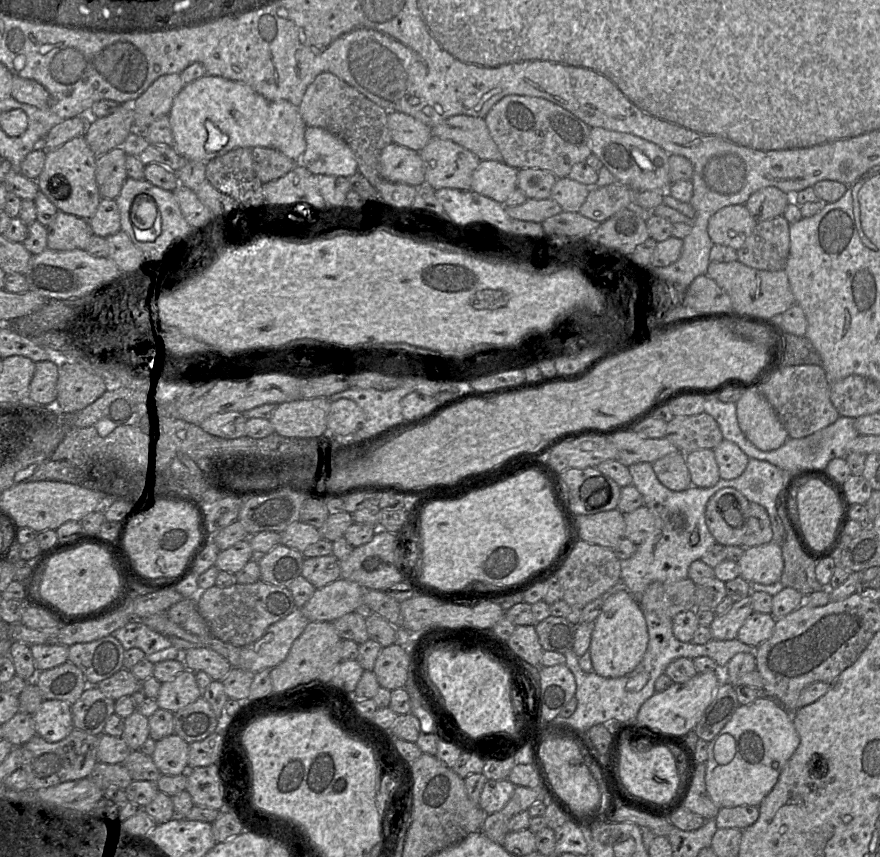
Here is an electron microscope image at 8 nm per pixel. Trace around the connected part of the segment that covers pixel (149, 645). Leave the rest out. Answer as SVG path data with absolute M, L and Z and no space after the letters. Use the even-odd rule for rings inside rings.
M130 621L112 634L125 650L141 649L145 655L151 655L172 646L171 641L160 633L150 629L141 621Z

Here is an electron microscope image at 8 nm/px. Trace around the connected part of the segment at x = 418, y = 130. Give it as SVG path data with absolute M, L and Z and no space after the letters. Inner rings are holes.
M388 112L388 126L393 143L415 152L421 151L432 138L431 128L403 113Z

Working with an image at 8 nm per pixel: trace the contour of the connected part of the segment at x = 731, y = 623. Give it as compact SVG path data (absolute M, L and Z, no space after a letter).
M751 595L733 603L723 615L716 616L710 624L712 639L732 640L746 619L753 613Z

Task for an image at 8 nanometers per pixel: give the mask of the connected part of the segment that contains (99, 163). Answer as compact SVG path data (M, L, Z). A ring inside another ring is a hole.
M122 147L97 156L95 177L101 198L116 199L119 195L127 178L126 156Z

